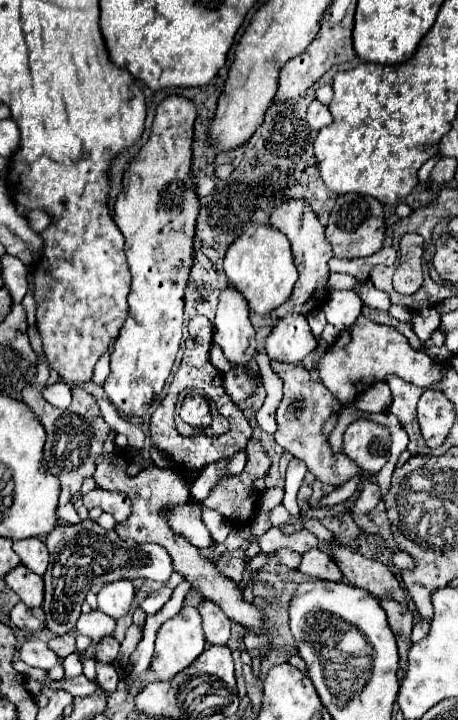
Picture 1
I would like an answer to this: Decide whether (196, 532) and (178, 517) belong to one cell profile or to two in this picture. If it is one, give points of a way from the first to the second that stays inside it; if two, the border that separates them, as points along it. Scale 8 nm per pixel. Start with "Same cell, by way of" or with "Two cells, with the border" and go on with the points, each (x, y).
Same cell, by way of (187, 524)

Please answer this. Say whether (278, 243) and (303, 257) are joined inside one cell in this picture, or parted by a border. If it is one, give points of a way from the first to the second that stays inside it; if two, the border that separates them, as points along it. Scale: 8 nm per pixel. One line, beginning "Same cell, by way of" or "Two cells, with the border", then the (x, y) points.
Two cells, with the border (275, 312), (282, 303), (285, 303), (290, 298), (297, 281), (297, 269), (292, 255), (291, 242), (289, 242), (286, 235)

